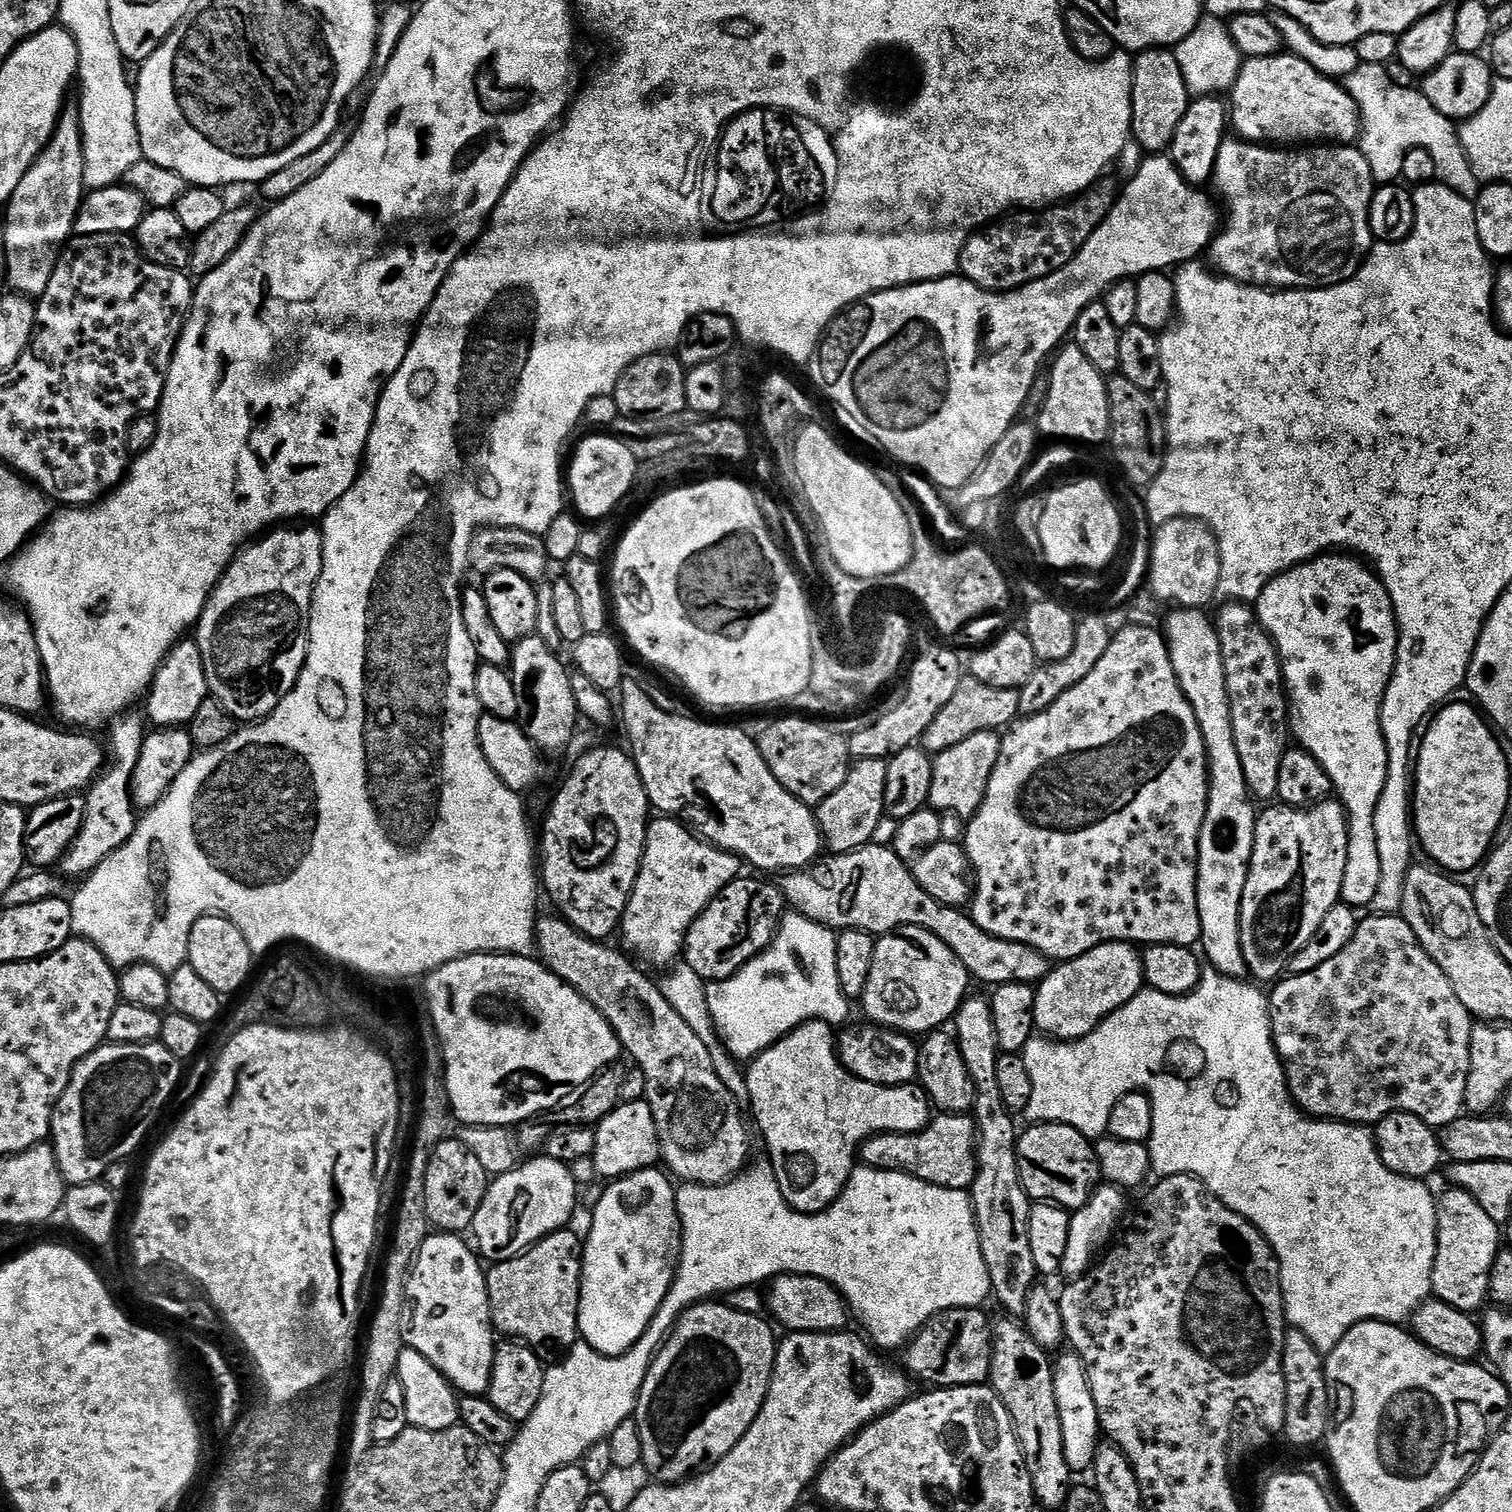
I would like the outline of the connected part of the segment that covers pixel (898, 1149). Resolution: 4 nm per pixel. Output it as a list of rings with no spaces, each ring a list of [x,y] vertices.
[[[945,1112],[933,1115],[921,1132],[883,1132],[881,1136],[872,1136],[861,1144],[858,1160],[870,1168],[905,1172],[934,1186],[968,1190],[976,1177],[977,1139],[976,1122],[971,1115]]]

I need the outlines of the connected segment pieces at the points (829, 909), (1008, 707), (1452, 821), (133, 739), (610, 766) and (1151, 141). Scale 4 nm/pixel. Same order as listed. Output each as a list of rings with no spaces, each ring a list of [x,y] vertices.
[[[870,843],[855,852],[832,854],[827,858],[779,877],[779,890],[791,911],[801,912],[808,920],[833,930],[857,928],[877,938],[905,926],[930,930],[930,934],[942,938],[942,942],[954,950],[958,962],[966,966],[973,981],[981,980],[987,986],[1010,982],[1036,986],[1048,977],[1050,961],[1047,956],[1022,942],[994,938],[994,934],[986,934],[986,930],[979,928],[967,911],[930,898],[930,894],[918,886],[909,865],[891,847]]]
[[[965,675],[958,690],[954,690],[954,698],[950,698],[950,702],[946,702],[942,710],[938,710],[934,722],[926,726],[922,747],[929,754],[939,754],[950,750],[950,746],[958,746],[958,742],[970,738],[970,734],[999,733],[1007,729],[1019,716],[1017,690],[998,690],[994,686],[978,682],[973,676]]]
[[[1456,702],[1445,703],[1431,717],[1414,756],[1414,834],[1433,865],[1460,874],[1456,872],[1483,865],[1508,812],[1508,796],[1500,792],[1497,733],[1471,703],[1452,703]]]
[[[129,710],[111,721],[108,730],[106,752],[110,759],[104,771],[97,776],[95,784],[87,789],[82,830],[58,865],[65,877],[87,877],[111,852],[121,848],[132,837],[138,823],[138,809],[132,802],[132,775],[134,766],[138,766],[138,754],[142,754],[146,720],[139,711]]]
[[[623,747],[592,748],[576,760],[568,772],[564,785],[556,792],[548,817],[544,820],[544,833],[538,836],[538,864],[542,869],[542,888],[557,904],[559,915],[590,940],[607,941],[624,919],[634,882],[646,846],[650,823],[650,805],[646,786],[638,774],[638,766]]]
[[[1148,48],[1135,53],[1132,62],[1132,134],[1131,139],[1148,154],[1171,149],[1174,130],[1182,122],[1190,103],[1181,65],[1172,48]]]

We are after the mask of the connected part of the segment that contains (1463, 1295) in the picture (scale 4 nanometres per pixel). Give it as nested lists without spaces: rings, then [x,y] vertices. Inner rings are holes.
[[[1449,1187],[1447,1191],[1439,1193],[1436,1202],[1436,1257],[1432,1271],[1432,1296],[1446,1302],[1446,1306],[1454,1310],[1476,1314],[1490,1300],[1490,1270],[1494,1266],[1496,1253],[1502,1248],[1502,1228],[1466,1190]]]

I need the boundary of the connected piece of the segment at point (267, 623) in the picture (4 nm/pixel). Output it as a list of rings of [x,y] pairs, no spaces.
[[[280,526],[249,543],[224,571],[194,628],[211,699],[218,701],[237,722],[268,717],[294,690],[308,657],[308,615],[312,589],[320,577],[322,532],[319,527],[300,527],[304,526]]]

